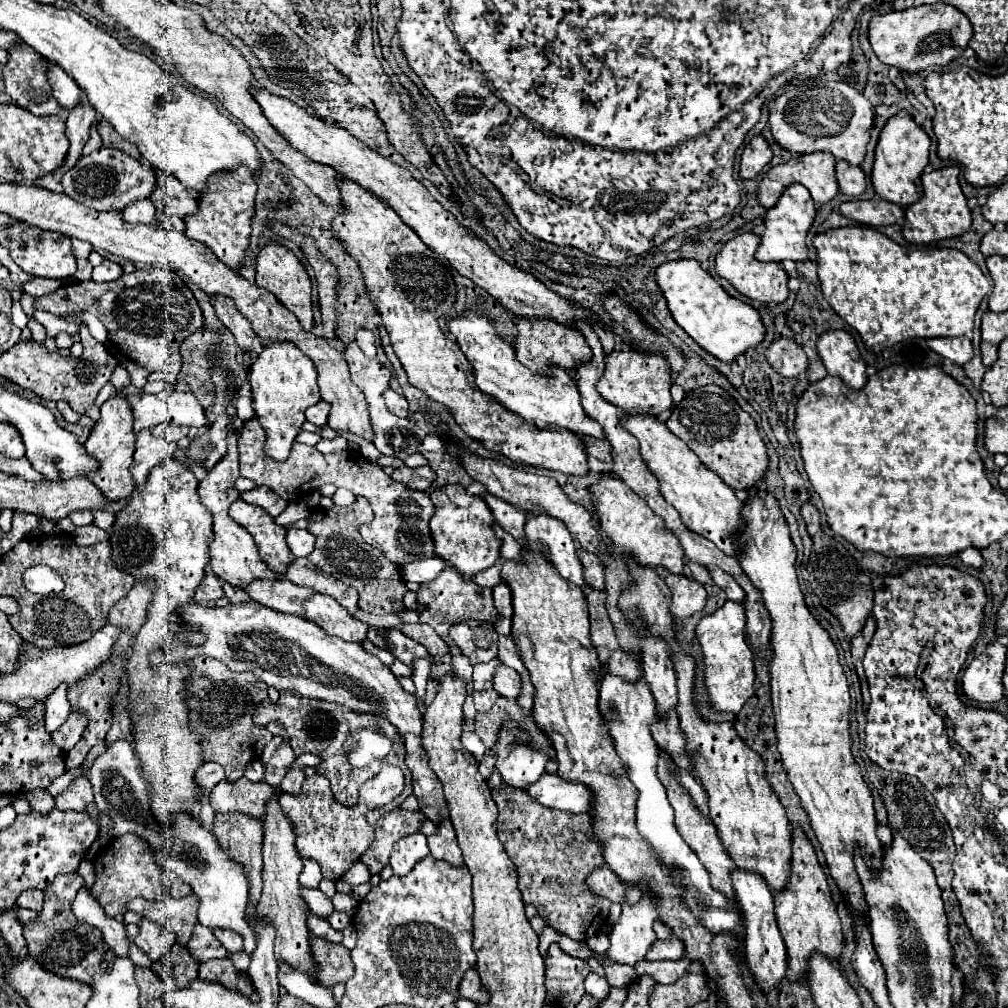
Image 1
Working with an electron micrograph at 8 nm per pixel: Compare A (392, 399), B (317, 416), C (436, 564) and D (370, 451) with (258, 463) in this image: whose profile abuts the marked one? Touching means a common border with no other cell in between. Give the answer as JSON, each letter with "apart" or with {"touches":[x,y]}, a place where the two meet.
{"A":"apart","B":"apart","C":{"touches":[416,560]},"D":{"touches":[367,458]}}

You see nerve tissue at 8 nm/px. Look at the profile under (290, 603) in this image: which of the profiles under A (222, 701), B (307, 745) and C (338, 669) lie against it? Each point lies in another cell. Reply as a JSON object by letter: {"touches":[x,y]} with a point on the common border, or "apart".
{"A":"apart","B":"apart","C":{"touches":[274,609]}}

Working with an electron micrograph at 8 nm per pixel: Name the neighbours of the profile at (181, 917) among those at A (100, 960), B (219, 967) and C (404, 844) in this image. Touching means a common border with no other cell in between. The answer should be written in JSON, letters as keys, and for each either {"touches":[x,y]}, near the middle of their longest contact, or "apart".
{"A":"apart","B":"apart","C":"apart"}

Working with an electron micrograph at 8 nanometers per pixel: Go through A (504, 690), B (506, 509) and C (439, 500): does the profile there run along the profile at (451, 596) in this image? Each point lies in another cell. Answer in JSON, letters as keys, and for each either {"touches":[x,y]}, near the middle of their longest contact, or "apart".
{"A":"apart","B":"apart","C":{"touches":[460,573]}}

